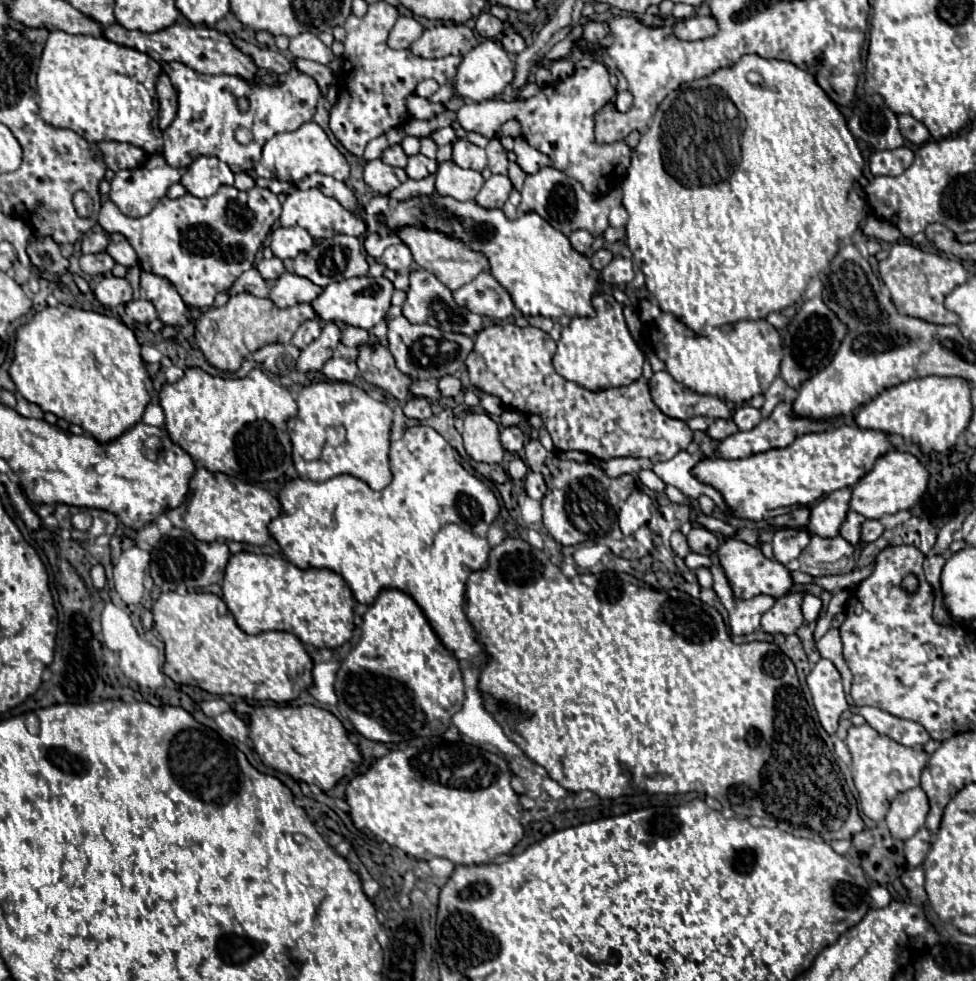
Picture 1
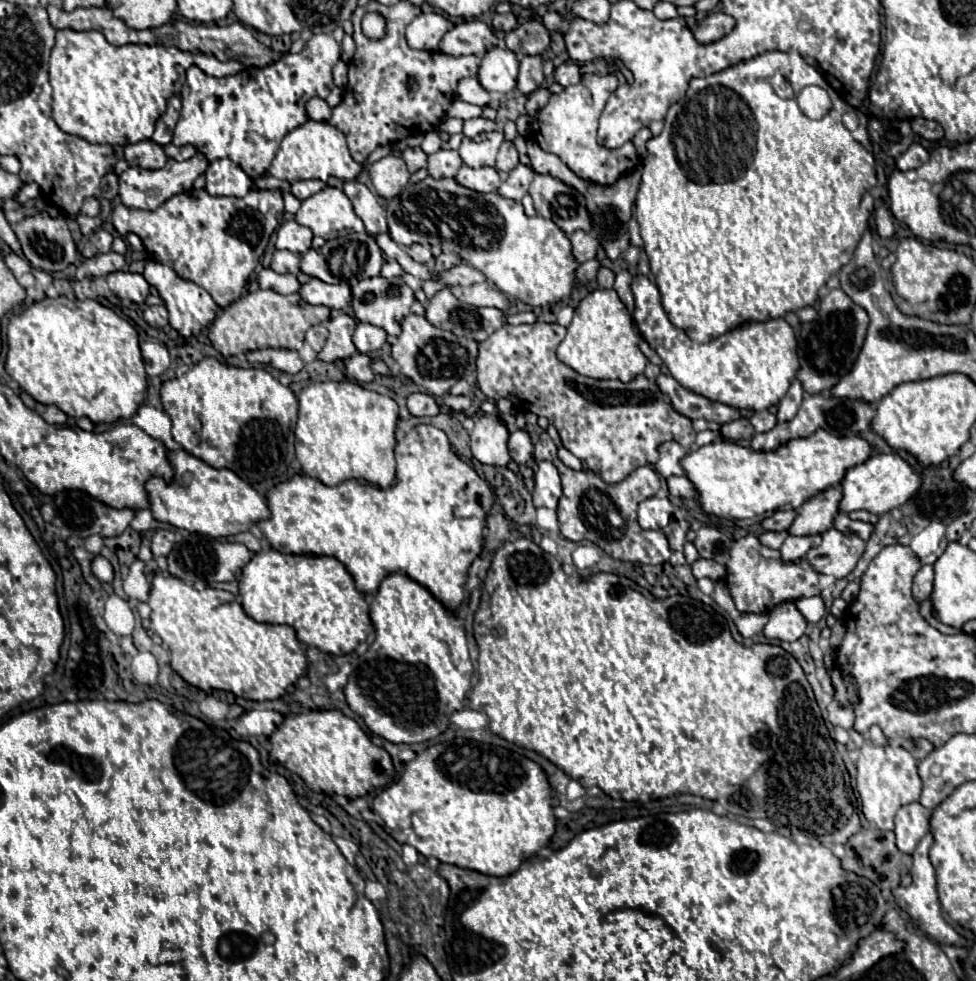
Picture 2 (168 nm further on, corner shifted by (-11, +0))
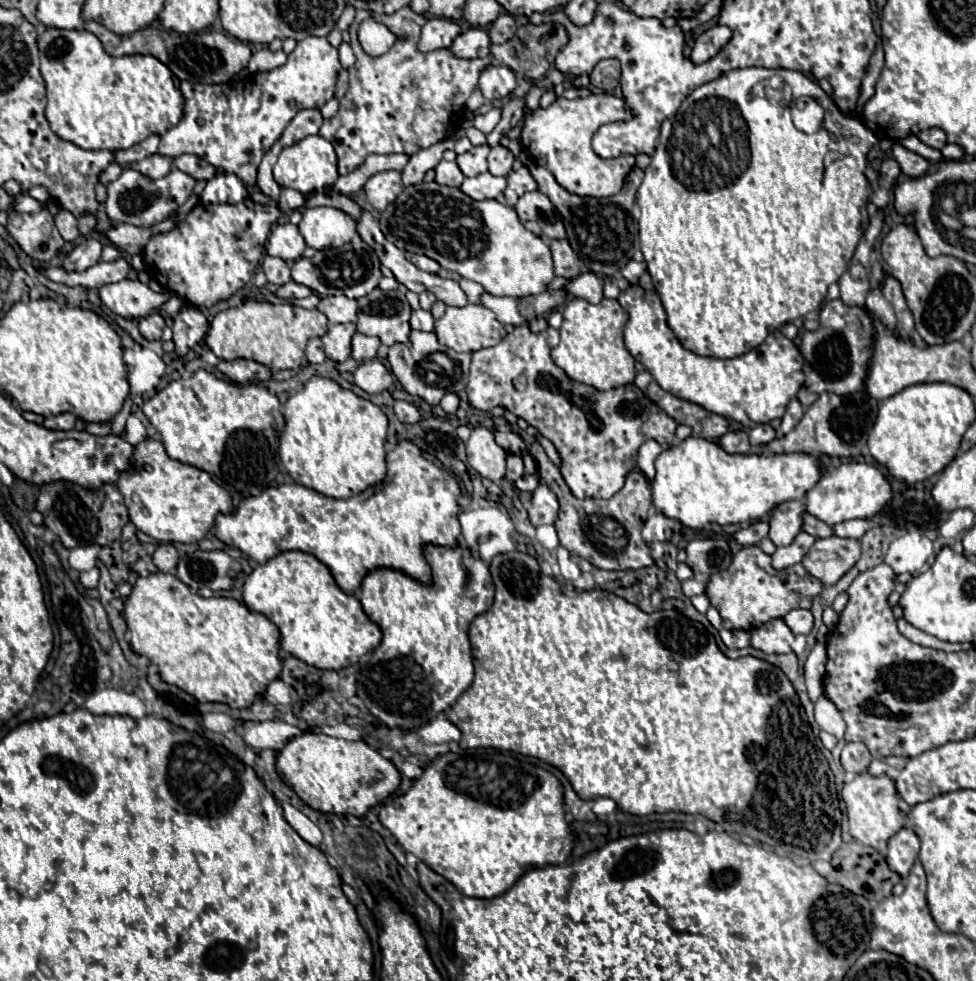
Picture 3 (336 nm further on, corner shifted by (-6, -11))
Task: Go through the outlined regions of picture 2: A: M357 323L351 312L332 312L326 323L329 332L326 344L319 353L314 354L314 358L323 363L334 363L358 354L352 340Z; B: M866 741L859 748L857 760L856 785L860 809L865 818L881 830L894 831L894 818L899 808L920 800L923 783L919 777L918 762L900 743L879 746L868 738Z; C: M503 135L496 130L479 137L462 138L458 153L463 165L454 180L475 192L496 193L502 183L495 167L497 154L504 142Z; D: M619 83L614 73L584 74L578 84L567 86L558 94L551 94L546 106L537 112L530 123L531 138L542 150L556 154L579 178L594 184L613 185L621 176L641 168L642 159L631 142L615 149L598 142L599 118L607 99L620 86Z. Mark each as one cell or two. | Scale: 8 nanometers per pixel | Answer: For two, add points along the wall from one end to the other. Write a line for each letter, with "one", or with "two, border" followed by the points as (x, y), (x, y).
A: one
B: one
C: two, border (463, 163), (471, 167), (489, 165), (494, 168)
D: one

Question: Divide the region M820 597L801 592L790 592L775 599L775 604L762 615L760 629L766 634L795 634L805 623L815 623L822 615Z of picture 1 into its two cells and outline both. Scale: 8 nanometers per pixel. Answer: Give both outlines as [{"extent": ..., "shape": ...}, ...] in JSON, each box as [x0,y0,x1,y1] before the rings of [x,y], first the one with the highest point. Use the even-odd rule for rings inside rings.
[{"extent":[760,592,805,636],"shape":[[[790,592],[775,599],[772,608],[762,615],[760,629],[772,636],[795,634],[805,624],[800,609],[803,595],[801,592]]]},{"extent":[800,593,822,623],"shape":[[[806,593],[802,597],[802,605],[800,609],[802,616],[804,617],[805,623],[815,623],[819,620],[819,616],[822,615],[822,601],[820,597],[813,596],[812,594]]]}]

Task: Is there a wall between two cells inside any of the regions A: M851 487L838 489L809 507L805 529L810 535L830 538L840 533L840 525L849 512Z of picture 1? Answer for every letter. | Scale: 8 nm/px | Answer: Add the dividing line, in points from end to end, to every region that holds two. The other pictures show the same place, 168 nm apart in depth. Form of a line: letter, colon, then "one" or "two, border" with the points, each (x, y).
A: one

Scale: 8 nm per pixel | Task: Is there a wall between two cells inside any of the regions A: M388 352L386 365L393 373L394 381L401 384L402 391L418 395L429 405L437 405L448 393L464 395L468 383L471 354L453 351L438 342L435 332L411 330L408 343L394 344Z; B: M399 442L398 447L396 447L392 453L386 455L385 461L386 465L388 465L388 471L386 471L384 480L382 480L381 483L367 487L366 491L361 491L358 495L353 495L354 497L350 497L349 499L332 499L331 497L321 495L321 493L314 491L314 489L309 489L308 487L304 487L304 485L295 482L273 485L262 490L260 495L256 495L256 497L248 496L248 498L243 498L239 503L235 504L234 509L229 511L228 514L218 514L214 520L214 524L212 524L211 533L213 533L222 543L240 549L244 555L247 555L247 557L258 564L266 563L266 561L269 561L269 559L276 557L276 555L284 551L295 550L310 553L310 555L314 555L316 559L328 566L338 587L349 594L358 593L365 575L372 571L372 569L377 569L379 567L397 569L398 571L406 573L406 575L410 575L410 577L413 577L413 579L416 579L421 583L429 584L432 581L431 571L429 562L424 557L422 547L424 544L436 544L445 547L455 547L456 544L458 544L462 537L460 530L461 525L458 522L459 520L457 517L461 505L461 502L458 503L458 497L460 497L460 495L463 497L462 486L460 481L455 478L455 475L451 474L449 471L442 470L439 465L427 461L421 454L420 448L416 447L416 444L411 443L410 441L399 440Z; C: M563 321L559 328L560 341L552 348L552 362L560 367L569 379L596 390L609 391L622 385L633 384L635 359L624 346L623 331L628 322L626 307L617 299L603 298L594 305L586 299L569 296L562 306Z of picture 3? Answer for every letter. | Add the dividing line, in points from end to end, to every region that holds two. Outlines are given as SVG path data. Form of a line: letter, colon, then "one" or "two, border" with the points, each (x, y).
A: one
B: one
C: one

